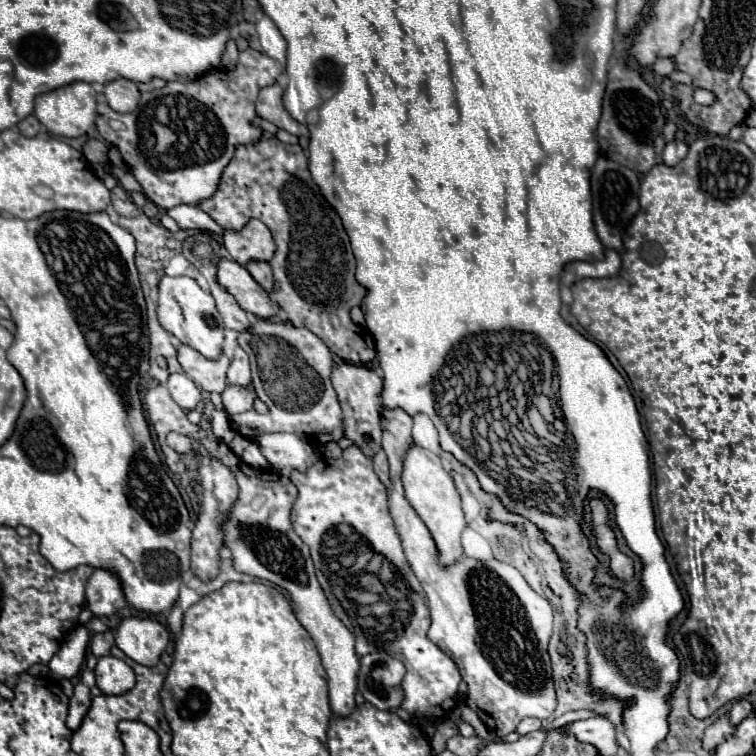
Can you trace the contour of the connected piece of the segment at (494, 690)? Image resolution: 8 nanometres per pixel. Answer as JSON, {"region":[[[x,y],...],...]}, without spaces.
{"region":[[[382,409],[382,431],[384,431],[382,447],[390,461],[390,479],[392,479],[388,489],[390,517],[402,539],[406,559],[426,591],[430,617],[432,617],[428,639],[454,659],[462,679],[468,683],[468,707],[474,709],[478,717],[486,723],[486,727],[498,737],[512,733],[518,727],[518,723],[526,717],[550,719],[556,709],[556,695],[554,695],[554,683],[552,683],[550,655],[548,655],[548,639],[552,635],[550,603],[544,597],[540,597],[534,589],[530,589],[530,585],[524,581],[518,569],[514,569],[508,563],[502,563],[496,559],[476,561],[470,557],[462,557],[458,563],[450,567],[438,565],[438,559],[436,559],[438,551],[436,551],[434,539],[428,527],[422,523],[422,519],[414,513],[412,505],[406,501],[402,481],[400,481],[406,449],[410,449],[412,445],[412,417],[404,409],[392,409],[392,411]]]}

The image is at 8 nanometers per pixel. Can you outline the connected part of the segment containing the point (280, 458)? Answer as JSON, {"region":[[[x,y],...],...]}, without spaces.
{"region":[[[262,433],[254,439],[254,445],[258,445],[274,469],[306,471],[318,459],[318,451],[292,433]]]}

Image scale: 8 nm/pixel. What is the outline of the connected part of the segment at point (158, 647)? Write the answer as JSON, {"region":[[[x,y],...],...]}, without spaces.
{"region":[[[128,617],[116,631],[116,645],[140,665],[156,665],[170,641],[168,627],[152,617]]]}

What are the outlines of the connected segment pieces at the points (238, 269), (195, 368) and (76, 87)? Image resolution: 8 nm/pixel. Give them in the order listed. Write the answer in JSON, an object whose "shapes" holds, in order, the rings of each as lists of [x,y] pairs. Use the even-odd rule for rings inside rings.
{"shapes":[[[[224,259],[218,263],[218,283],[236,297],[244,311],[250,311],[260,319],[272,319],[280,313],[280,305],[274,305],[266,289],[262,289],[236,261]]],[[[182,345],[178,349],[178,361],[182,363],[186,375],[190,379],[194,379],[196,385],[200,385],[204,391],[208,391],[208,393],[224,391],[224,387],[226,387],[224,385],[224,379],[226,379],[224,367],[230,363],[230,359],[224,353],[220,353],[218,361],[210,361],[208,357],[202,357],[196,349]],[[220,363],[224,363],[224,365],[220,365]]],[[[72,83],[50,93],[42,93],[34,101],[34,115],[52,133],[60,137],[80,137],[96,119],[96,91],[90,83]]]]}

